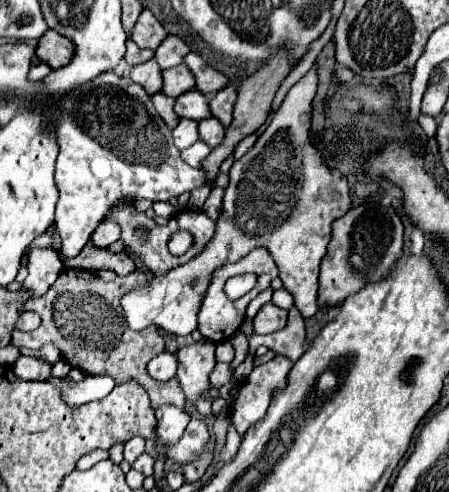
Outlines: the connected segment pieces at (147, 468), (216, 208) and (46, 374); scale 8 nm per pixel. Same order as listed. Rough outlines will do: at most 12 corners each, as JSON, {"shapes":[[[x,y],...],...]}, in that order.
{"shapes":[[[144,454],[132,464],[132,468],[144,476],[152,476],[154,458]],[[224,188],[210,190],[204,212],[218,220],[222,212]],[[22,356],[14,374],[22,380],[50,378],[50,364]]]}

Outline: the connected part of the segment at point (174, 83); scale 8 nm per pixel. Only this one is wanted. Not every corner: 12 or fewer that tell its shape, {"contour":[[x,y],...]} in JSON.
{"contour":[[186,64],[164,70],[164,94],[178,98],[196,86]]}

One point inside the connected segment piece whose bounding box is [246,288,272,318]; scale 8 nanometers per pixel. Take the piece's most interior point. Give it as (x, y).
(255, 305)

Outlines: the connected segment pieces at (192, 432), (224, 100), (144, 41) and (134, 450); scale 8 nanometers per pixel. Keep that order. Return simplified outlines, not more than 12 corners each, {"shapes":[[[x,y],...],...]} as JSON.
{"shapes":[[[190,420],[168,458],[192,464],[206,450],[210,432],[204,420]],[[228,84],[210,98],[212,116],[230,126],[238,88]],[[144,10],[130,32],[142,48],[156,50],[166,38],[164,26]],[[134,436],[124,446],[124,460],[132,464],[144,452],[144,440]]]}

